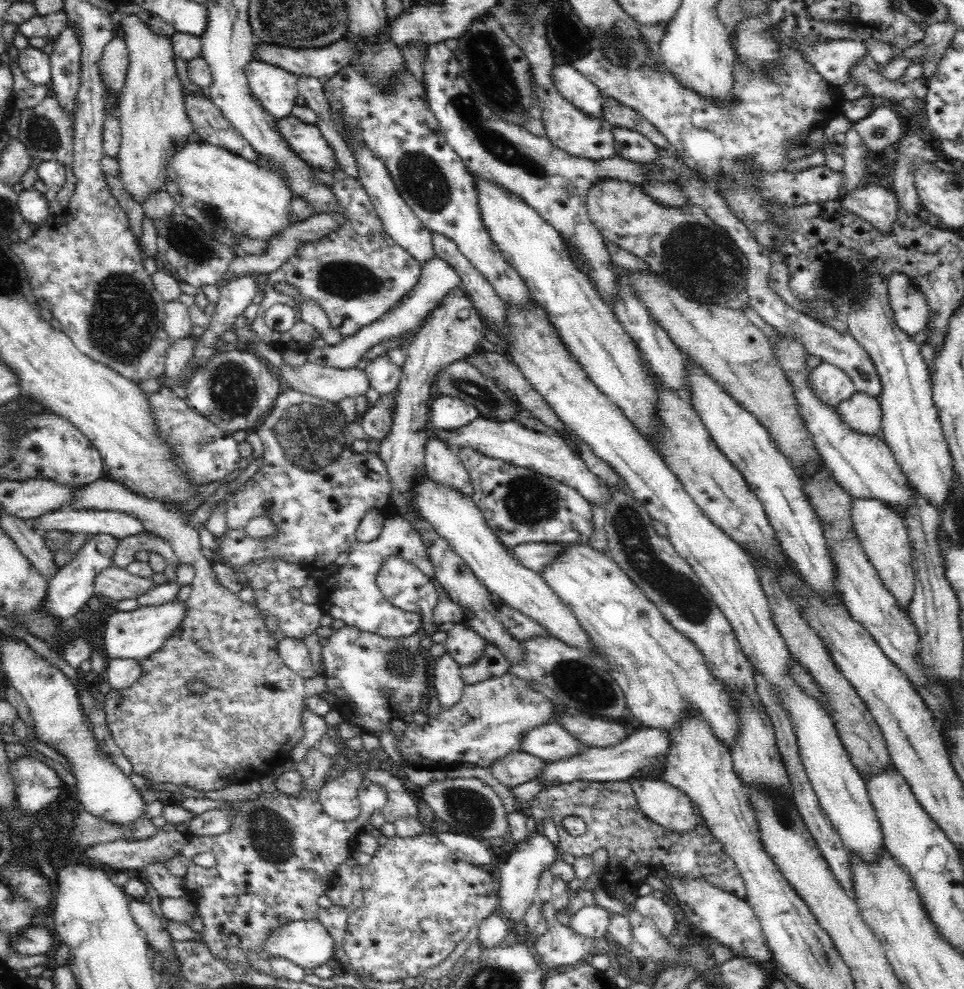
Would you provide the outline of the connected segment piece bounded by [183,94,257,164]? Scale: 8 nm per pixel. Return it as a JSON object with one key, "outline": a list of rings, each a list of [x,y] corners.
{"outline":[[[184,94],[186,112],[194,124],[201,141],[228,149],[248,161],[255,162],[257,152],[242,136],[239,130],[224,117],[220,109],[206,97]]]}

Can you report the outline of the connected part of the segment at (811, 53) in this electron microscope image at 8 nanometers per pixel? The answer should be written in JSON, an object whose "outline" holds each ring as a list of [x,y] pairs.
{"outline":[[[829,40],[813,47],[804,45],[801,52],[820,76],[835,87],[849,80],[851,66],[856,61],[863,61],[868,53],[866,45],[858,40]]]}

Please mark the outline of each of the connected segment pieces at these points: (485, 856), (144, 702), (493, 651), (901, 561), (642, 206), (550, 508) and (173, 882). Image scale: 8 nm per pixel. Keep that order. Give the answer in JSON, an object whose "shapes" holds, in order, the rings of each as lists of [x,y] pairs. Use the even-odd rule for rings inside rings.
{"shapes":[[[[452,831],[438,832],[437,838],[460,860],[476,867],[490,868],[490,852],[480,840]]],[[[100,479],[96,482],[83,488],[82,491],[76,492],[72,502],[68,502],[64,507],[72,507],[72,509],[98,509],[98,510],[116,510],[134,516],[144,525],[147,532],[152,532],[166,539],[172,548],[175,550],[179,561],[184,564],[190,564],[194,567],[196,574],[191,582],[192,592],[189,594],[186,605],[186,619],[178,626],[178,630],[174,632],[174,636],[166,641],[166,644],[153,652],[148,658],[142,659],[139,663],[142,667],[142,674],[131,687],[110,691],[105,694],[105,713],[107,726],[111,732],[116,744],[122,748],[124,756],[131,762],[133,771],[140,776],[144,776],[149,782],[159,783],[170,782],[178,786],[190,786],[194,790],[220,790],[230,786],[230,784],[244,784],[250,780],[258,780],[262,776],[271,774],[276,766],[282,766],[287,761],[290,761],[292,749],[302,738],[304,738],[304,727],[302,727],[302,710],[304,710],[306,692],[304,691],[305,679],[298,676],[288,665],[280,658],[277,653],[278,641],[268,633],[268,627],[265,624],[265,619],[258,613],[258,607],[252,603],[242,601],[236,593],[228,591],[226,587],[220,585],[216,580],[215,573],[212,571],[212,563],[206,560],[206,556],[201,553],[201,545],[199,541],[198,531],[193,529],[176,513],[176,509],[166,506],[164,503],[148,500],[138,496],[135,492],[126,489],[118,482],[110,479]],[[190,680],[201,680],[208,687],[203,695],[194,695],[186,687]]],[[[487,643],[484,646],[484,654],[470,666],[460,668],[460,676],[465,685],[479,683],[490,677],[502,676],[509,670],[510,662],[502,655],[502,651],[496,645]]],[[[875,498],[851,499],[850,514],[860,544],[873,564],[885,587],[890,591],[901,610],[909,610],[915,588],[915,576],[912,566],[912,547],[904,517],[892,510],[887,504]]],[[[602,179],[588,189],[585,203],[589,219],[605,239],[648,262],[661,280],[688,300],[725,306],[745,290],[746,258],[728,232],[691,200],[682,208],[662,206],[640,186]]],[[[460,447],[457,457],[464,463],[474,487],[472,500],[509,551],[528,543],[587,544],[593,531],[592,509],[578,491],[554,478],[488,457],[470,447]]],[[[153,863],[142,869],[146,873],[142,880],[150,883],[160,898],[181,898],[187,895],[184,879],[173,876],[164,863]]]]}

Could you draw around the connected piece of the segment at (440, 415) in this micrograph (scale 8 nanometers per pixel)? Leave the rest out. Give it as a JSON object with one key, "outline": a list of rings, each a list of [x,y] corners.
{"outline":[[[435,394],[430,408],[432,425],[442,430],[458,430],[480,417],[474,405],[447,395]]]}

